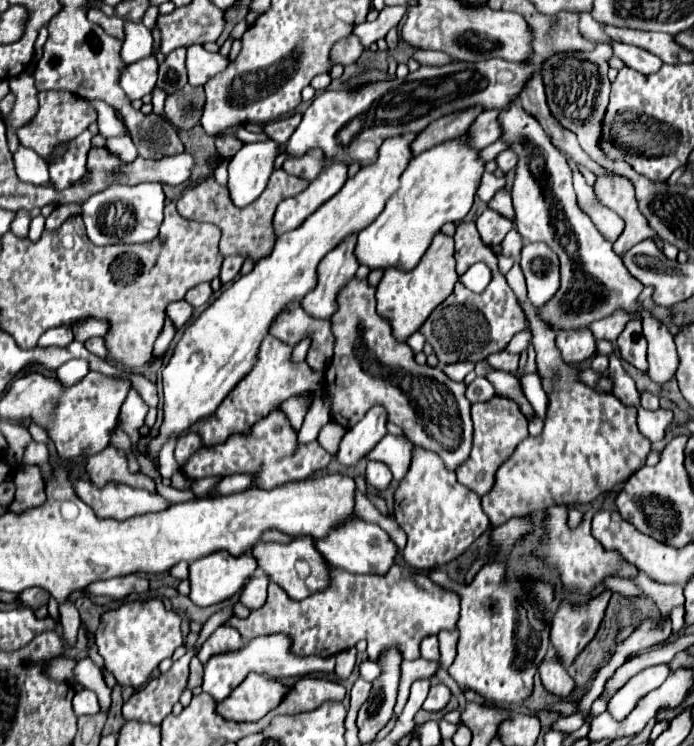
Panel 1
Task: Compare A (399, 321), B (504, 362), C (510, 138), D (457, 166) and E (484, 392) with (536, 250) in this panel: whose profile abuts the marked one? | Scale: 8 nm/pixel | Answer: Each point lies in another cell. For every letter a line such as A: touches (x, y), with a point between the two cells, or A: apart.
A: apart
B: apart
C: touches (558, 267)
D: apart
E: apart

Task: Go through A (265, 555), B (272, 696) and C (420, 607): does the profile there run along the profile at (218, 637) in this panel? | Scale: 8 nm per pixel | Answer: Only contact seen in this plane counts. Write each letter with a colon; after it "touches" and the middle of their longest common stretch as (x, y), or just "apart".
A: apart
B: apart
C: touches (237, 631)

